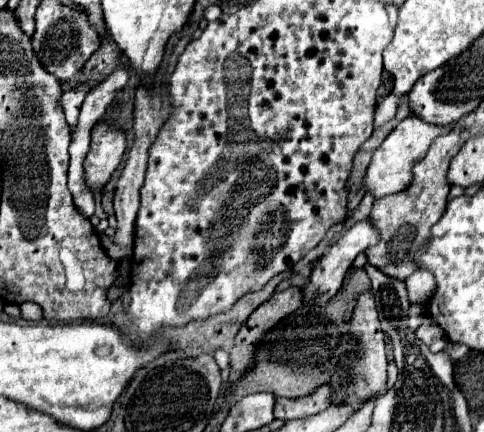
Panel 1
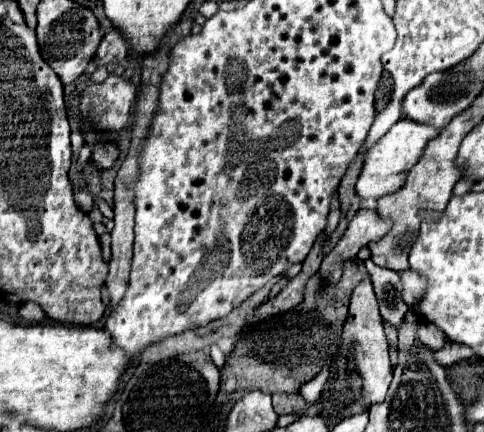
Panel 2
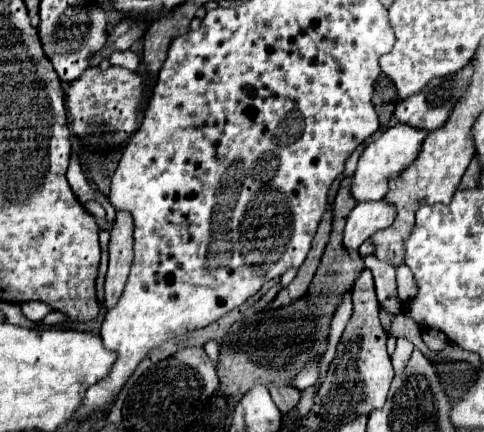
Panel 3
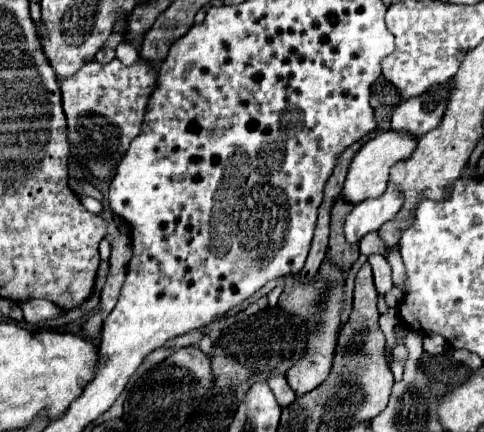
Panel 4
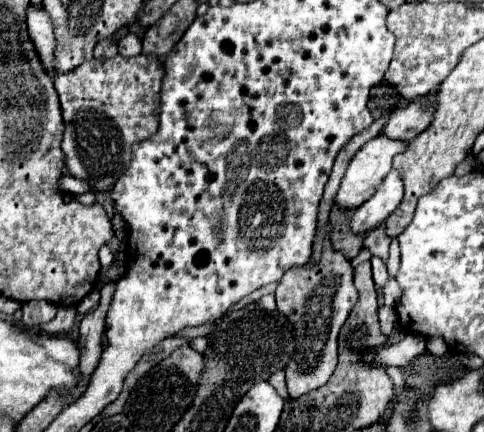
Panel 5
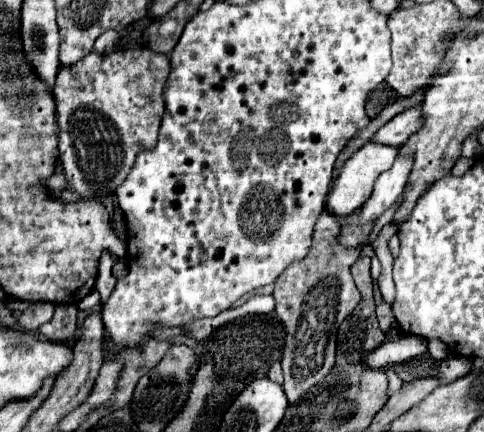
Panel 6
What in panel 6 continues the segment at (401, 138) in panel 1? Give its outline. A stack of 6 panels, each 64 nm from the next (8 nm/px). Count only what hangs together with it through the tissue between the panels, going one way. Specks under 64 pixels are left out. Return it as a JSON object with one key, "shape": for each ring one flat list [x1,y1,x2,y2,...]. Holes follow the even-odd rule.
{"shape":[[368,142,364,148,354,152,350,156,350,160,344,162,344,166,338,172,338,176,334,178,334,184,332,184,332,190,328,194,328,202,326,202,328,214,344,218,344,216,350,216,354,210,358,210,370,198,372,186,374,186,378,174,392,166,396,154,398,154,398,148,384,146,384,144,374,144,374,142]]}

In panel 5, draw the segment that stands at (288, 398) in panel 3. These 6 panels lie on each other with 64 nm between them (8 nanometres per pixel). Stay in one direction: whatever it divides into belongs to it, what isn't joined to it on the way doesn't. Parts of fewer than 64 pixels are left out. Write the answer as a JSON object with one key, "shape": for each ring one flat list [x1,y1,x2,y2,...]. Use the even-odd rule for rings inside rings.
{"shape":[[280,370,280,372,274,372,270,378,268,378,268,382,278,390,278,394,280,396,284,396,286,400,288,400,288,392,286,392,286,384,284,384,284,372]]}

